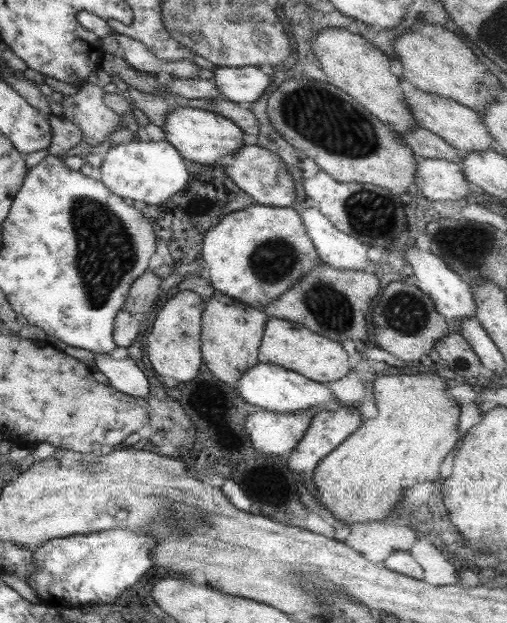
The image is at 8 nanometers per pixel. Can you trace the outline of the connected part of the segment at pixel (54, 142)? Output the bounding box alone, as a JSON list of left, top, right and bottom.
[45,115,82,158]

